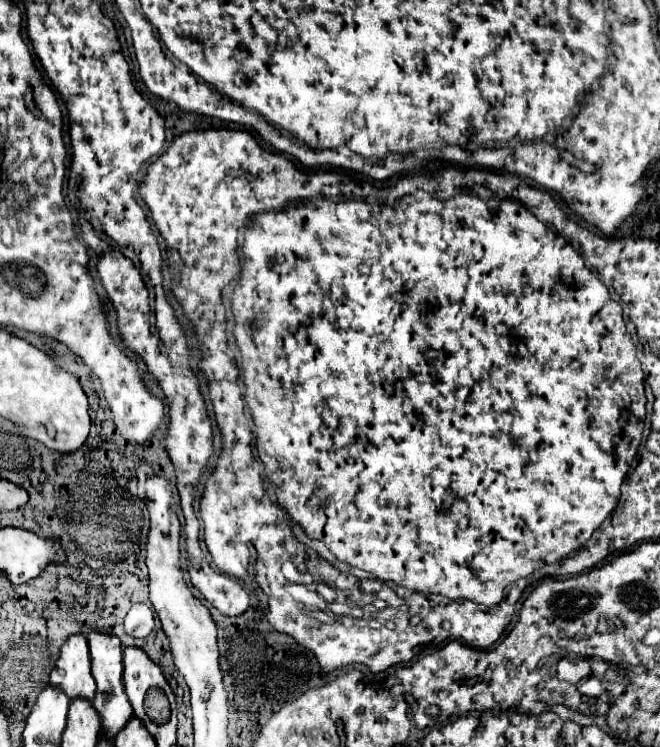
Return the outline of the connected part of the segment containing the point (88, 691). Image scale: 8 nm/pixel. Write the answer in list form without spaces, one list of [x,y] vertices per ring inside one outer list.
[[[70,635],[60,647],[60,657],[50,673],[50,683],[60,687],[70,699],[82,697],[92,701],[96,681],[90,673],[90,651],[84,635]]]

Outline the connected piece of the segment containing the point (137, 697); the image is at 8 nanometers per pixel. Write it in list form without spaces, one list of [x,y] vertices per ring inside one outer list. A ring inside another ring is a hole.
[[[126,647],[124,649],[124,691],[134,709],[134,715],[152,731],[154,721],[146,715],[142,707],[144,695],[150,687],[160,687],[170,699],[170,705],[174,703],[174,693],[166,677],[162,675],[162,669],[140,647]]]

